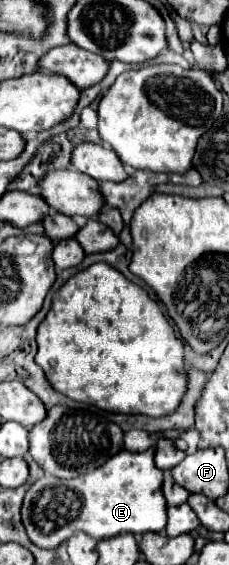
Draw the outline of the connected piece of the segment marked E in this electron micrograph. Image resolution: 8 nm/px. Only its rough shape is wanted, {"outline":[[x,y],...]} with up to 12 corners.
{"outline":[[153,449],[75,479],[45,475],[21,521],[41,549],[163,531]]}

